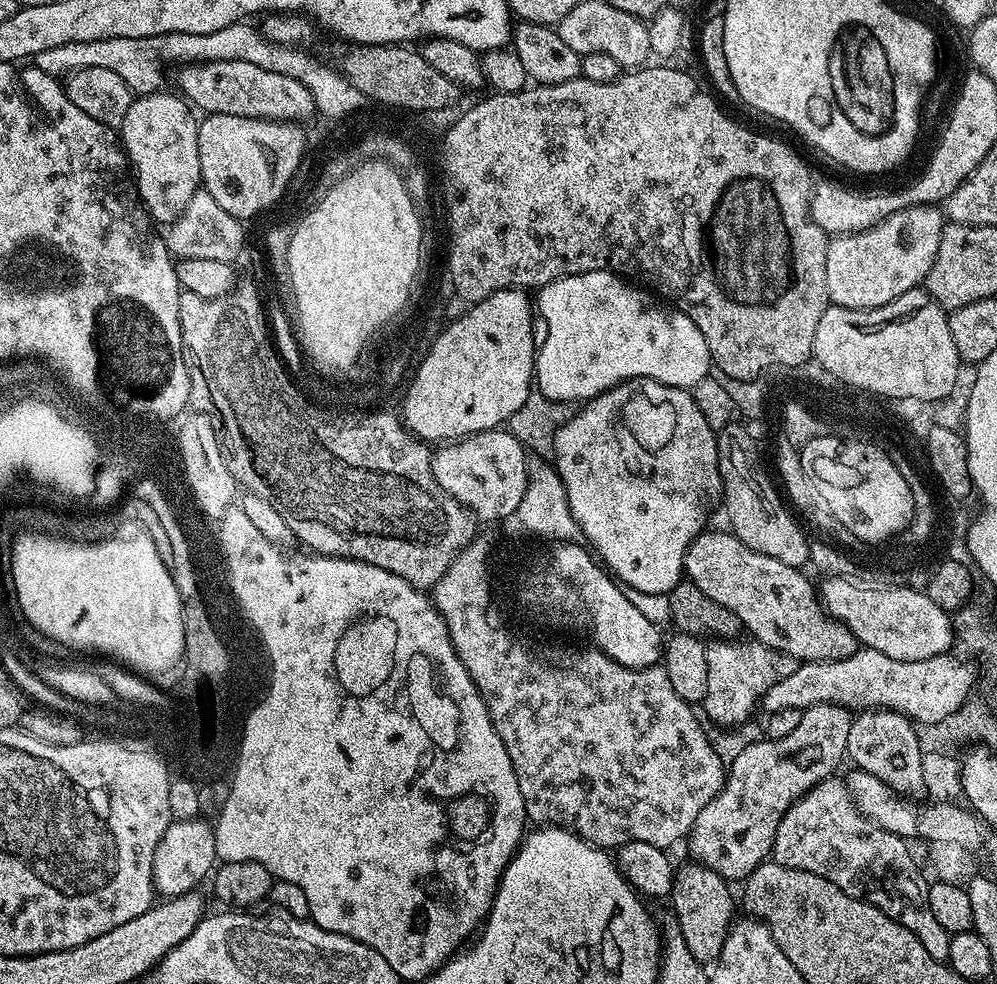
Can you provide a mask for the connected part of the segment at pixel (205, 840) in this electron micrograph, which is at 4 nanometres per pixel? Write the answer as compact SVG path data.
M204 818L173 820L154 850L152 881L157 893L164 898L171 898L182 892L195 892L204 879L204 883L209 879L217 864L215 827Z

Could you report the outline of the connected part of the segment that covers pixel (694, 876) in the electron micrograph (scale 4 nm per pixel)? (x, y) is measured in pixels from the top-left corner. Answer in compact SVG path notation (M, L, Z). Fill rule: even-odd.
M688 862L685 868L675 869L670 893L671 911L678 918L678 926L682 926L682 938L686 938L690 954L694 954L694 958L701 962L716 961L732 929L737 913L732 892L728 888L731 888L729 881L701 864Z

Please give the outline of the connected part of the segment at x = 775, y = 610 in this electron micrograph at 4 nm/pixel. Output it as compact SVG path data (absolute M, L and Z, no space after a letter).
M705 530L694 538L694 542L690 542L684 555L684 576L698 586L702 594L714 598L714 602L726 606L726 610L734 610L749 637L759 640L767 648L790 654L797 662L841 660L858 651L854 634L824 611L817 589L803 576L805 573L801 569L786 566L786 562L778 562L778 558L758 554L758 550L750 550L750 546L733 536L731 531L723 531Z

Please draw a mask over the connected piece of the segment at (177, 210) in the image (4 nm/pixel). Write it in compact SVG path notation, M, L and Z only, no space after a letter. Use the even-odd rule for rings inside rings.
M157 90L149 96L137 95L126 118L120 123L118 135L128 157L140 200L157 225L171 226L182 215L190 198L201 191L198 162L197 117L187 100L171 96L168 90Z

